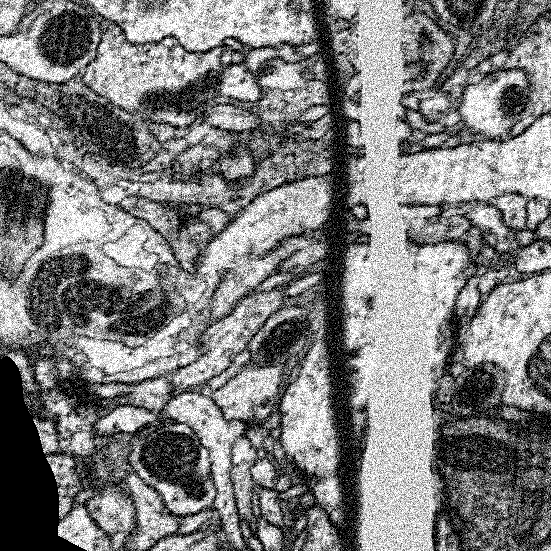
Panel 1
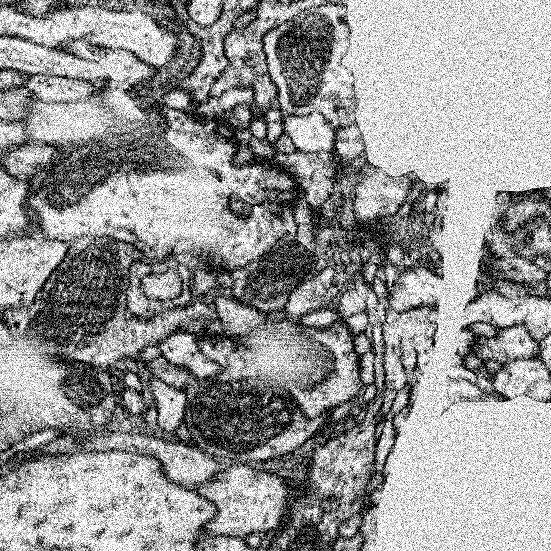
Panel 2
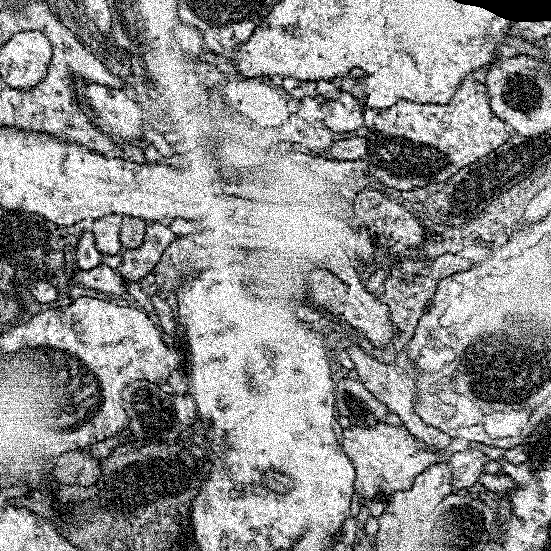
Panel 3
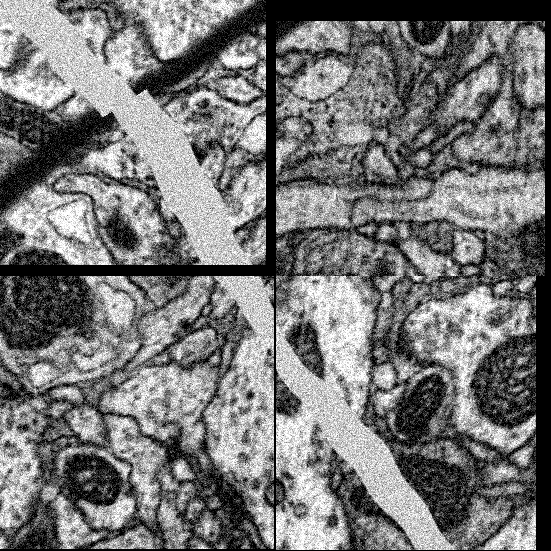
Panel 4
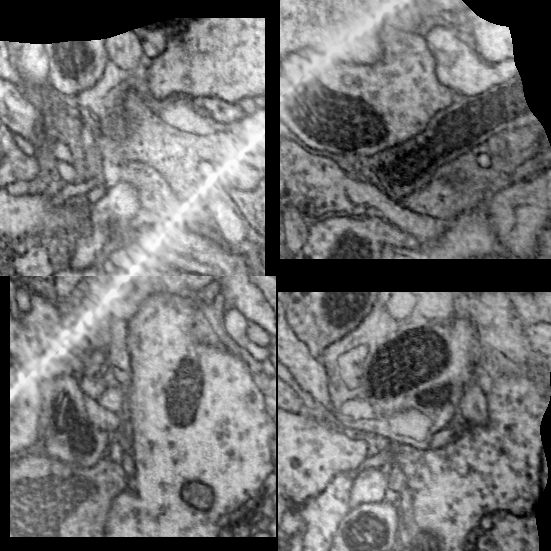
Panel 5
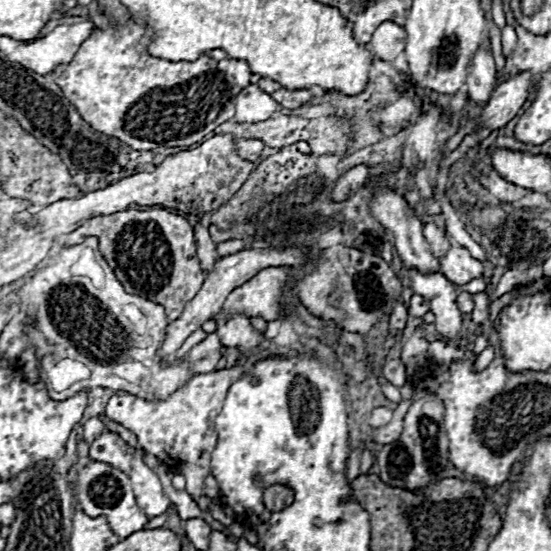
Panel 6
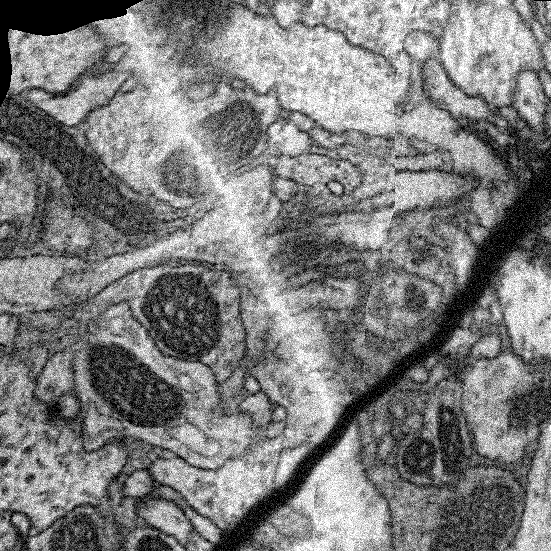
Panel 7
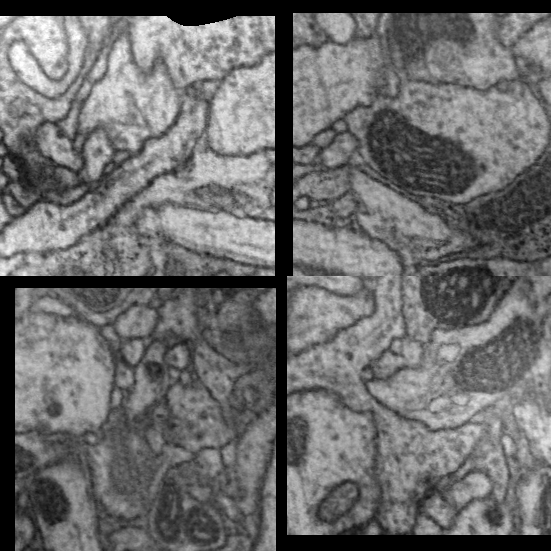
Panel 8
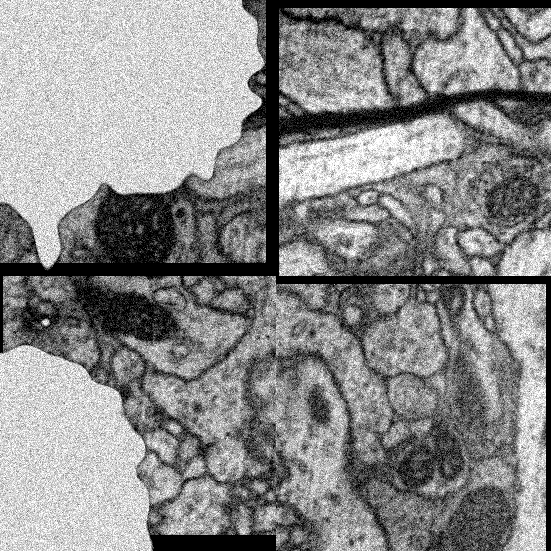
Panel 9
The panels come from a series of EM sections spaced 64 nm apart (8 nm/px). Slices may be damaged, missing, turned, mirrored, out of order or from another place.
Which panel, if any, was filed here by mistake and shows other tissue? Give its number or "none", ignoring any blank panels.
2

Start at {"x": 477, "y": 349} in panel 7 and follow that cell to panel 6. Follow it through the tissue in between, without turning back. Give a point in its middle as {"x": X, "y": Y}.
{"x": 483, "y": 360}

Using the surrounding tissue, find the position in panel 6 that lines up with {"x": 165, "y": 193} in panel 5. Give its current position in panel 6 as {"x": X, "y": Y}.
{"x": 338, "y": 180}

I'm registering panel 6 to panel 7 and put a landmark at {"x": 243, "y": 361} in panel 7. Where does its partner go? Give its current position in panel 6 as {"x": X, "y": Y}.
{"x": 196, "y": 301}

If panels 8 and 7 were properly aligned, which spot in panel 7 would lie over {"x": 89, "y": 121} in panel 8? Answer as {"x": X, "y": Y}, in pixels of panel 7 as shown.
{"x": 539, "y": 75}

